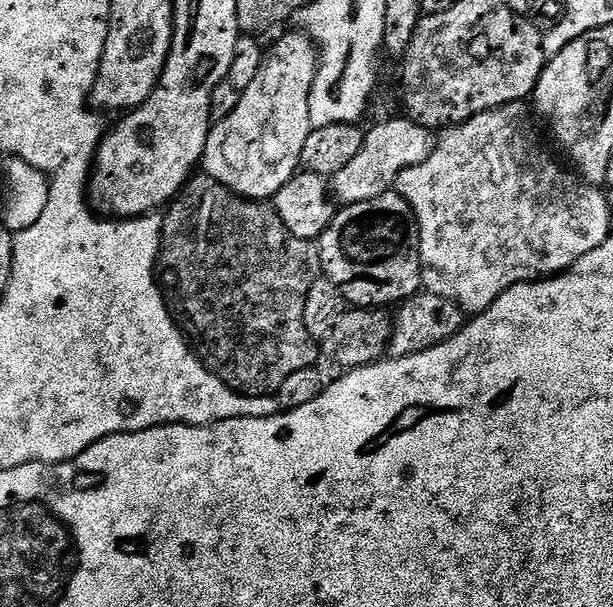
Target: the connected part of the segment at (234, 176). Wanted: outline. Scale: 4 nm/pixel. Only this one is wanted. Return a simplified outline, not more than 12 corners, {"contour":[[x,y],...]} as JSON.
{"contour":[[252,105],[211,126],[200,167],[270,201],[300,171],[308,105]]}

